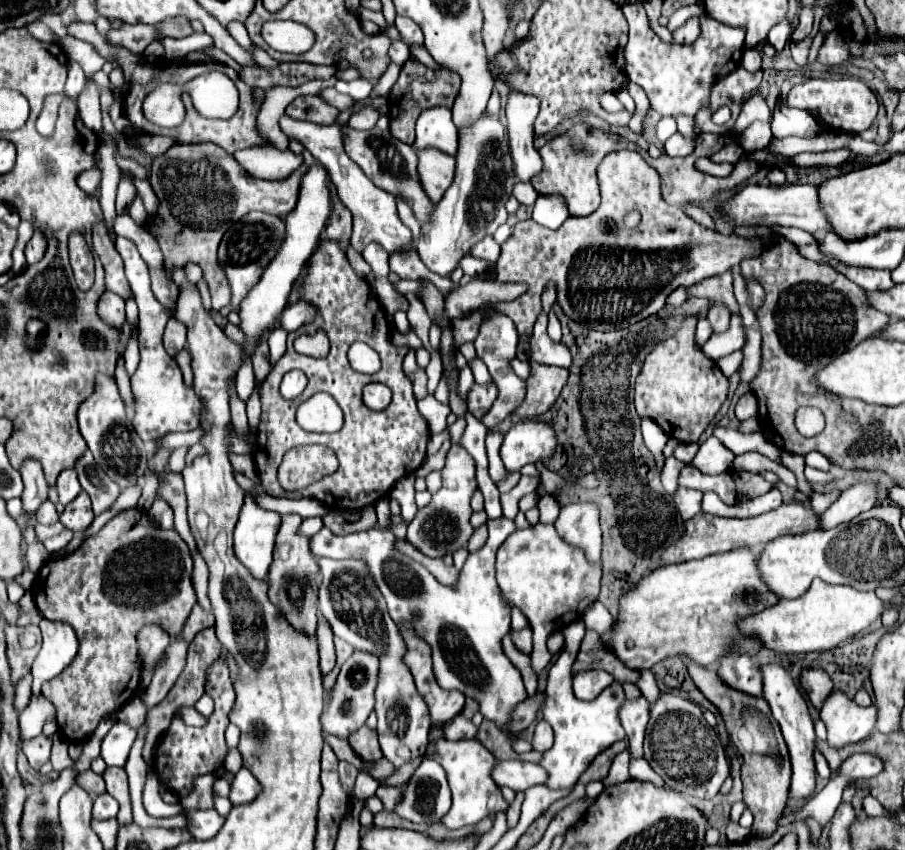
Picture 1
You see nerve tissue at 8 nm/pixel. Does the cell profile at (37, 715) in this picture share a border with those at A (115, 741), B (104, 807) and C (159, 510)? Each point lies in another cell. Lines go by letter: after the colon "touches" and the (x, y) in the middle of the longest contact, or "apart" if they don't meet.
A: apart
B: apart
C: apart

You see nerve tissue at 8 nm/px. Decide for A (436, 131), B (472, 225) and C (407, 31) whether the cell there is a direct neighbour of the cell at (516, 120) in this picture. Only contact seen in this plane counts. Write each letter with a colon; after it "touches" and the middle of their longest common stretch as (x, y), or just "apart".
A: apart
B: touches (511, 154)
C: apart

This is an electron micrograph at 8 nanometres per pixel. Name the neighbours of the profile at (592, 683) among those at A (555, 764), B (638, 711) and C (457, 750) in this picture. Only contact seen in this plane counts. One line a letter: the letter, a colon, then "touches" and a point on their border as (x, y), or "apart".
A: touches (587, 700)
B: apart
C: apart

